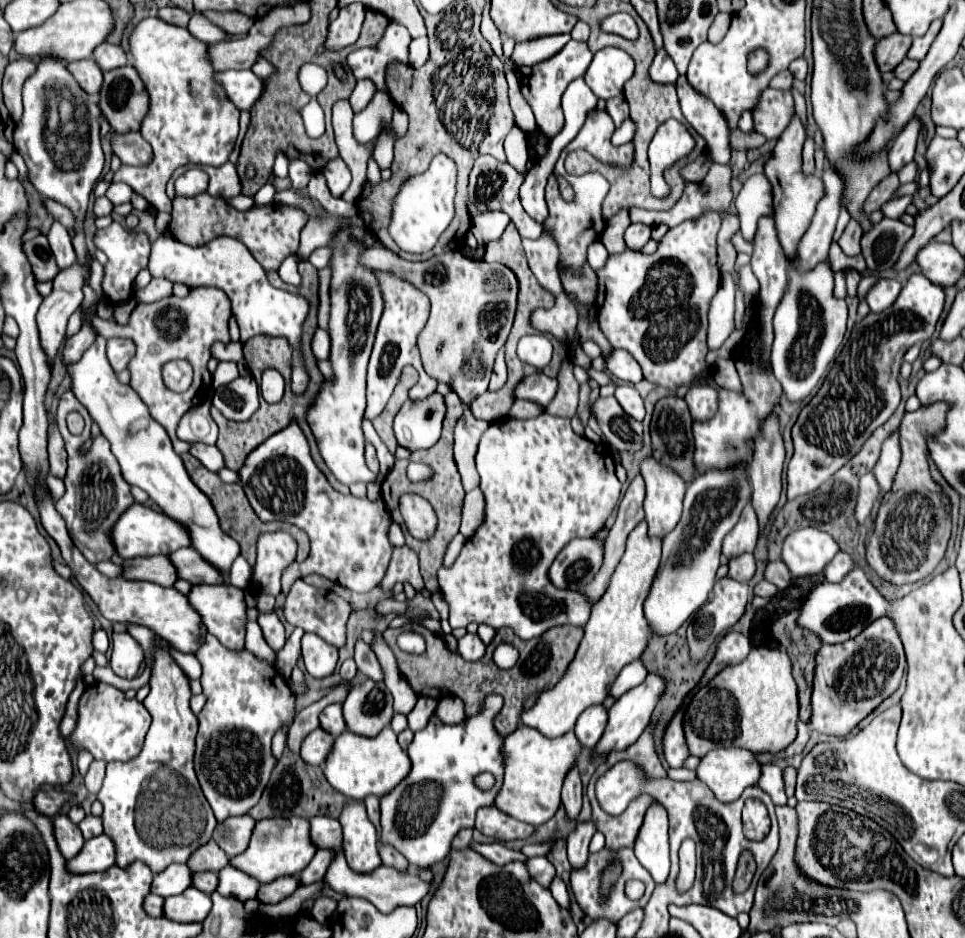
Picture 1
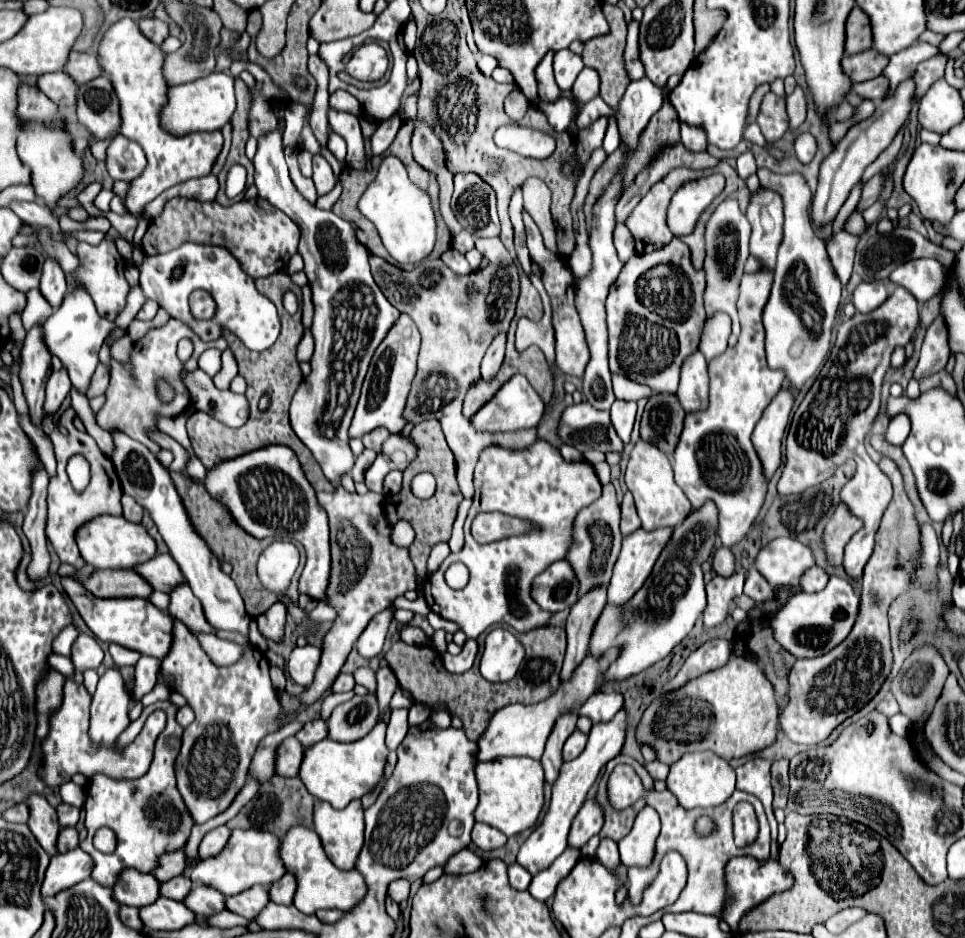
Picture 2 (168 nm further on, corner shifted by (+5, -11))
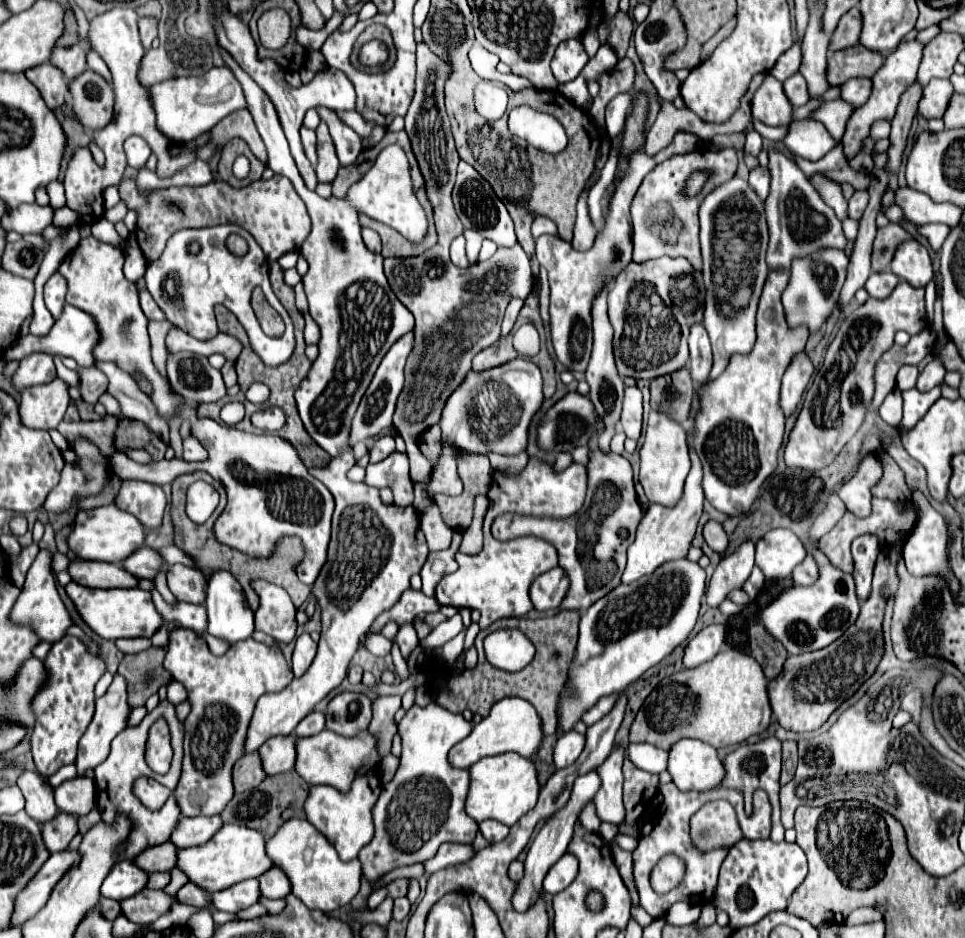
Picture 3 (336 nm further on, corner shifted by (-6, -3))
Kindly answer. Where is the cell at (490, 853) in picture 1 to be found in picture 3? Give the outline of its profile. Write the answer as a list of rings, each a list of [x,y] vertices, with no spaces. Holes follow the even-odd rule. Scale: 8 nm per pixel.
[[[443,844],[431,860],[423,862],[425,874],[429,876],[429,874],[433,874],[437,870],[443,870],[447,866],[463,864],[463,862],[471,860],[471,856],[475,856],[475,848],[471,844]]]

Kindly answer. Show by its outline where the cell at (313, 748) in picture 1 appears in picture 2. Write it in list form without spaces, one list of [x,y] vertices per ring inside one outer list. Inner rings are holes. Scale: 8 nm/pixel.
[[[294,736],[286,738],[276,750],[274,774],[278,774],[278,776],[296,776],[298,768],[300,768],[300,752],[304,752],[304,746]]]

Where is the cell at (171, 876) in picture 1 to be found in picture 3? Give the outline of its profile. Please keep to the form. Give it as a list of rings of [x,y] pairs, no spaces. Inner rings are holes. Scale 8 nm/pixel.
[[[119,860],[109,876],[103,880],[101,896],[113,898],[113,900],[125,900],[135,896],[135,892],[141,892],[147,888],[149,874],[143,872],[135,862],[131,860]]]

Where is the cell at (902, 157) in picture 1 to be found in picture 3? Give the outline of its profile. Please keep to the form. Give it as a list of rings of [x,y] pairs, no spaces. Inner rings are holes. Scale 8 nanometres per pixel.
[[[857,190],[857,192],[851,196],[851,200],[849,200],[849,216],[851,216],[851,218],[859,220],[859,218],[863,216],[863,212],[865,212],[865,208],[867,208],[867,202],[869,202],[869,198],[865,198],[865,196],[869,196],[867,190]]]

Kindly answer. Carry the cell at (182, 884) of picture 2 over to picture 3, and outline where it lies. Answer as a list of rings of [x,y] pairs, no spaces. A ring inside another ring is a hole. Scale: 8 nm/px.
[[[155,872],[155,874],[151,874],[151,878],[149,878],[149,888],[163,890],[163,888],[169,884],[169,880],[171,880],[169,872]]]

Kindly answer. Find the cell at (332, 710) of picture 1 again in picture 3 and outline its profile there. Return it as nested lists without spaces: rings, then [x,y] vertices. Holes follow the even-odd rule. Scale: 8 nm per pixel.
[[[311,712],[299,722],[299,726],[295,728],[295,734],[303,738],[303,736],[315,736],[317,732],[323,732],[323,730],[325,730],[325,714]]]

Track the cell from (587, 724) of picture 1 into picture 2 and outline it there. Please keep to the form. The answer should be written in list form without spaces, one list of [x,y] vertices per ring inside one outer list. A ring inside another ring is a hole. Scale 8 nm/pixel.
[[[572,732],[564,744],[564,750],[562,750],[562,756],[564,756],[564,762],[568,760],[574,760],[576,756],[580,756],[580,752],[584,750],[584,744],[586,744],[588,736],[582,734],[582,732]]]

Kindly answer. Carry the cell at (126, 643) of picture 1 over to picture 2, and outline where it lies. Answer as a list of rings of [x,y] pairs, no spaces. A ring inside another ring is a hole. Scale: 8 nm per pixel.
[[[110,668],[100,678],[92,696],[88,736],[92,744],[108,748],[128,724],[128,692],[124,692],[124,678],[118,668]]]

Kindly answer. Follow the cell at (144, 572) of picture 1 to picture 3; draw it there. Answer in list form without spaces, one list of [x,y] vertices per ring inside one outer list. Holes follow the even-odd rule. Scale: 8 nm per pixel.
[[[73,560],[69,566],[69,574],[75,582],[89,588],[135,588],[139,586],[139,578],[125,572],[121,564],[111,562],[93,562],[93,560]]]

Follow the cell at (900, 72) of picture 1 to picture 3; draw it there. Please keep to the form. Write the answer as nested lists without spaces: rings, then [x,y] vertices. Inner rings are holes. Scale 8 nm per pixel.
[[[851,78],[841,86],[841,98],[859,108],[871,96],[871,80],[869,78]]]

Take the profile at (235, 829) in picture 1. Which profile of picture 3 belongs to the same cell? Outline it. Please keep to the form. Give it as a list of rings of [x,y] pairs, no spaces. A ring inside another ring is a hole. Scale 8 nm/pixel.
[[[195,816],[195,818],[181,818],[175,832],[171,834],[171,842],[177,848],[193,848],[207,844],[215,832],[223,828],[221,816]]]

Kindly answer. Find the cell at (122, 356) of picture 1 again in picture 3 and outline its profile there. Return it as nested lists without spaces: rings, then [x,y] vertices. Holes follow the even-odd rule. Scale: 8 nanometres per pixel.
[[[79,368],[79,374],[81,374],[83,400],[95,404],[99,396],[107,390],[107,376],[103,376],[103,372],[99,372],[97,368]]]

